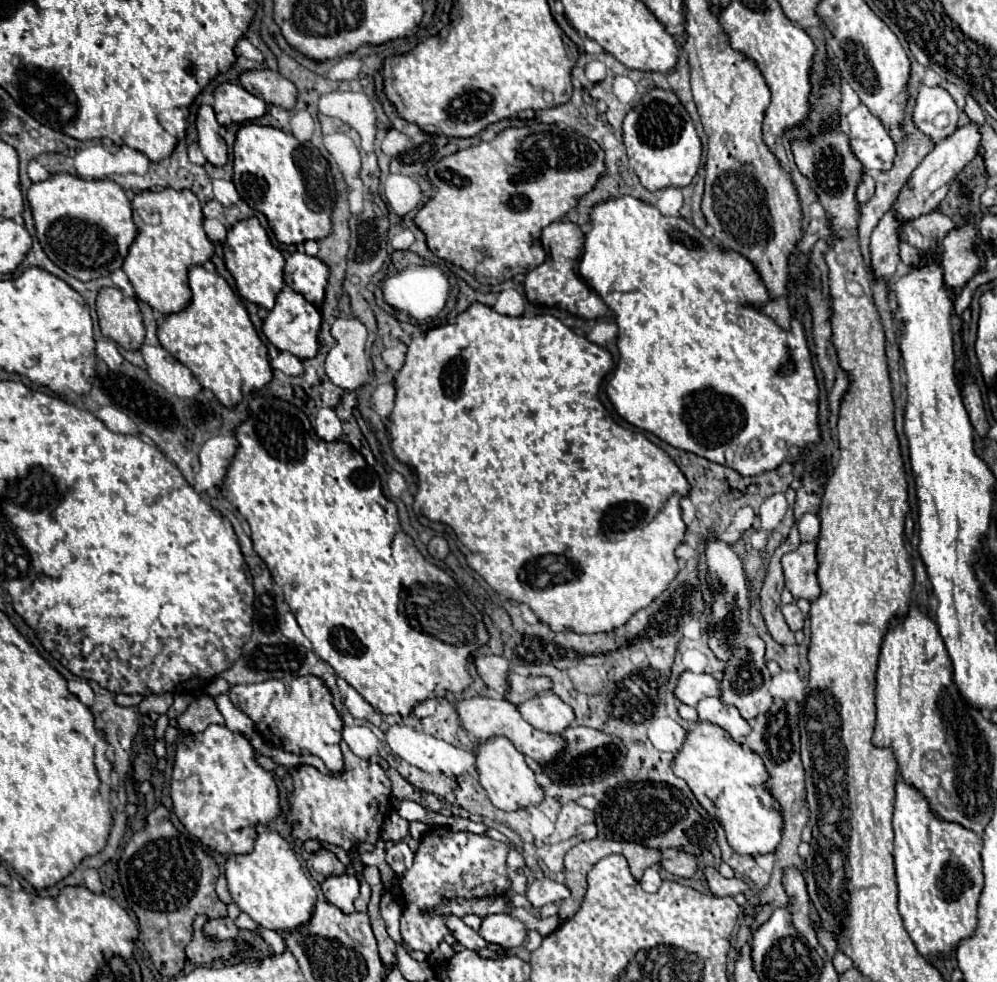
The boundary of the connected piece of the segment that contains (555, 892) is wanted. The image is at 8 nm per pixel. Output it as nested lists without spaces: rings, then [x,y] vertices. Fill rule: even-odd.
[[[548,877],[536,879],[528,885],[526,899],[532,903],[532,907],[542,907],[546,903],[556,903],[558,899],[564,899],[568,895],[568,889],[564,883],[556,883]]]

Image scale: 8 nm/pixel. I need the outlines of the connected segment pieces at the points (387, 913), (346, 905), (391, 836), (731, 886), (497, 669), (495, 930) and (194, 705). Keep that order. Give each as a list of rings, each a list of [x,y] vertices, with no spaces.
[[[386,891],[386,893],[382,893],[378,907],[380,907],[382,919],[386,921],[386,929],[388,929],[390,937],[392,937],[394,941],[402,941],[402,939],[400,939],[400,915],[402,915],[400,903],[392,897],[392,893]]]
[[[342,873],[342,875],[326,877],[320,887],[322,887],[322,893],[328,903],[336,905],[344,913],[354,913],[354,899],[360,893],[356,875]]]
[[[390,813],[384,823],[384,835],[388,841],[402,841],[408,835],[408,821],[398,813]]]
[[[706,867],[704,877],[708,881],[710,891],[718,897],[734,897],[734,895],[746,891],[746,883],[742,879],[736,879],[736,877],[734,879],[724,879],[714,867]]]
[[[480,655],[474,659],[474,665],[476,665],[476,671],[478,675],[482,677],[482,681],[498,691],[498,693],[504,693],[508,683],[506,683],[506,675],[508,675],[508,661],[504,657],[498,657],[498,655]]]
[[[488,915],[482,919],[482,925],[478,929],[478,935],[484,941],[496,943],[504,949],[514,949],[522,945],[526,933],[528,933],[526,927],[510,915]]]
[[[210,695],[194,699],[188,705],[188,709],[178,717],[178,727],[182,731],[192,731],[192,733],[200,733],[212,723],[224,725],[224,719],[216,707],[214,697],[210,697]]]

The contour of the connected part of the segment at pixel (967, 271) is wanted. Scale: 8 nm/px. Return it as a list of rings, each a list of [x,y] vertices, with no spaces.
[[[972,219],[964,227],[956,227],[950,231],[942,241],[942,267],[944,267],[944,281],[960,293],[964,283],[974,277],[978,269],[978,257],[974,251],[974,223]]]

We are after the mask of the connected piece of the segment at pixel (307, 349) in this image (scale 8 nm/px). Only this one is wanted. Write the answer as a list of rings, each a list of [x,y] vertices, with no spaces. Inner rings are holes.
[[[288,285],[278,293],[274,309],[268,311],[266,319],[262,321],[262,333],[266,339],[278,347],[280,351],[288,351],[298,359],[310,359],[318,353],[318,327],[320,327],[320,313],[318,309],[308,303],[300,293],[292,291]]]

